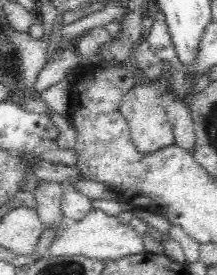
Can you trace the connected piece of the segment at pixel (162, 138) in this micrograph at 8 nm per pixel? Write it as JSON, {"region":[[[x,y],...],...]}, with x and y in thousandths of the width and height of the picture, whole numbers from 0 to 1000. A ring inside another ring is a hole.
{"region":[[[631,302],[553,371],[558,415],[599,458],[599,491],[631,549],[705,556],[733,542],[802,524],[802,480],[788,444],[760,411],[751,335],[714,327],[705,313]]]}

